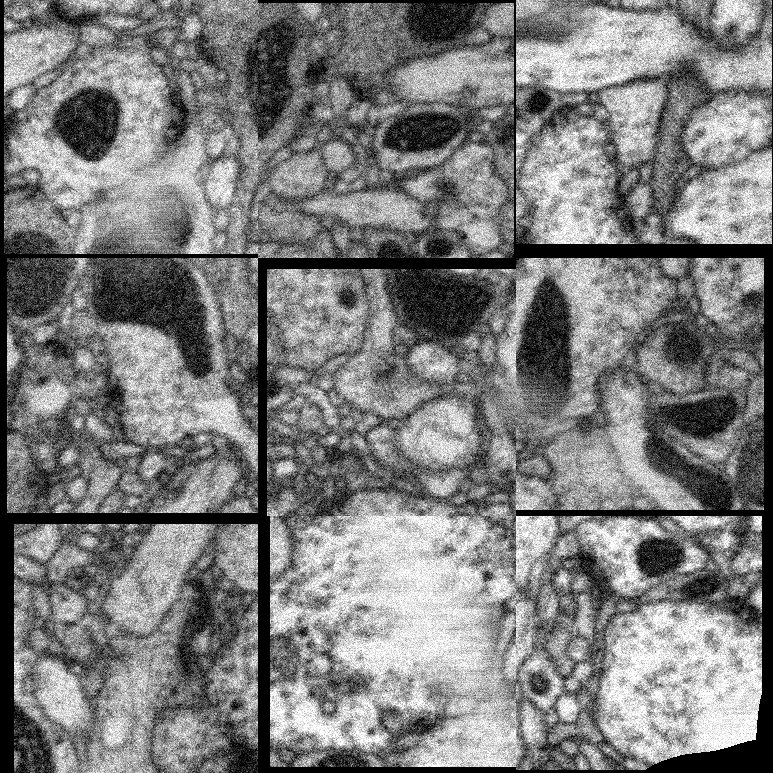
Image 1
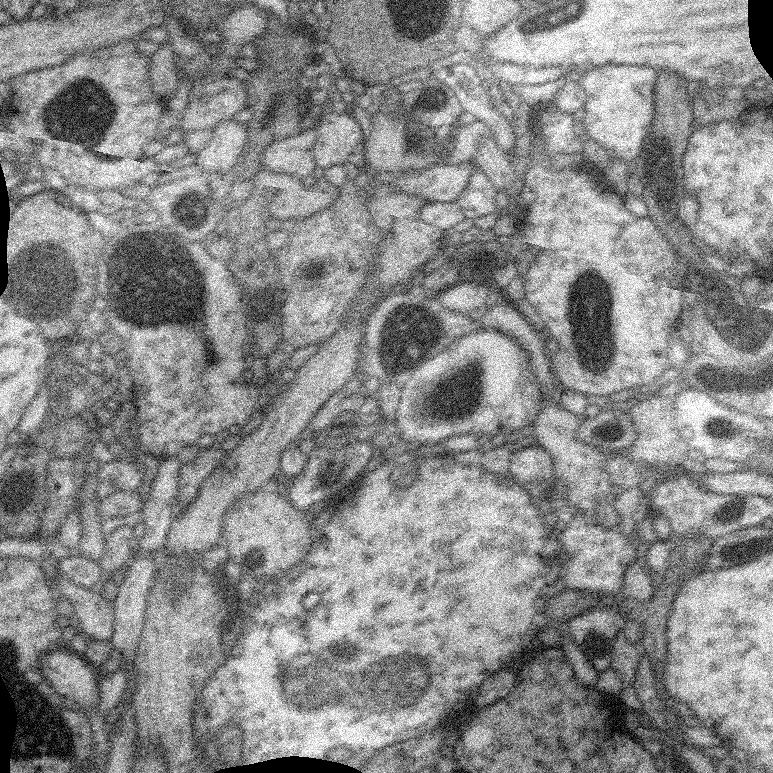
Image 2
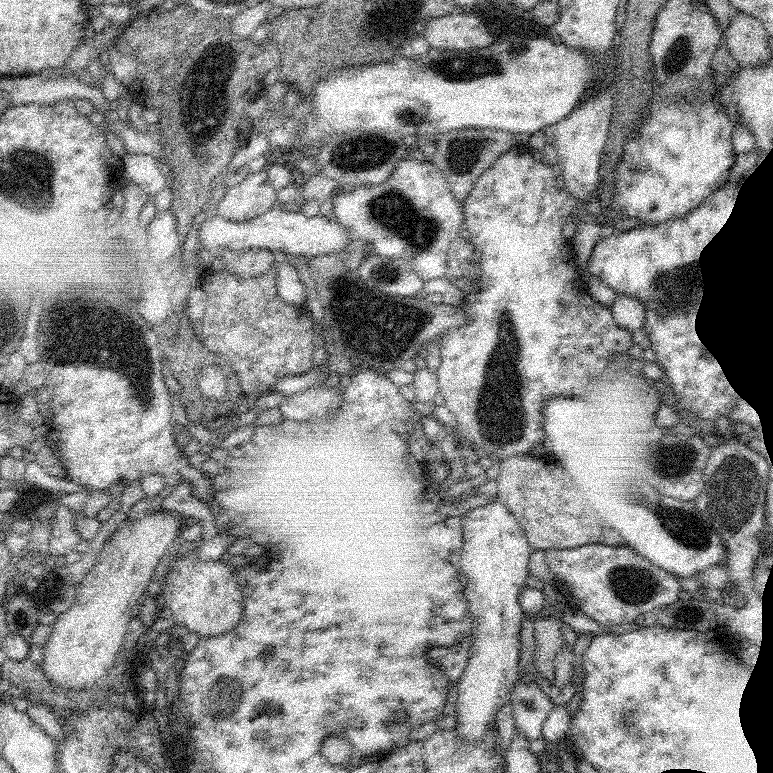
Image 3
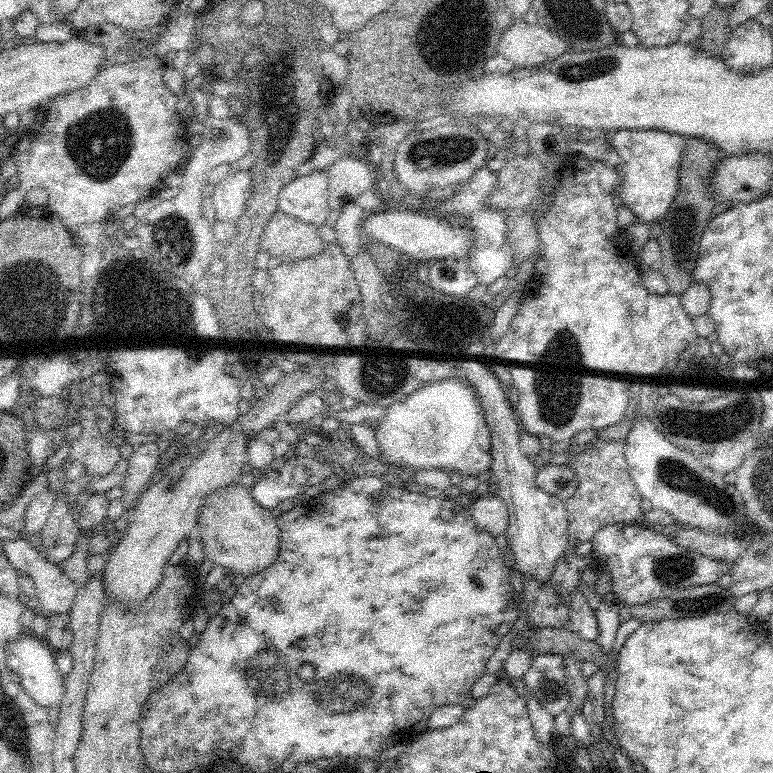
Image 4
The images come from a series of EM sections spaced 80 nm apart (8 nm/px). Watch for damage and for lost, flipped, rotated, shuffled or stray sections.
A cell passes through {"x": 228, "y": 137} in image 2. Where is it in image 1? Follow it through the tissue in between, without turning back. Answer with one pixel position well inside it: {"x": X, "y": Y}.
{"x": 220, "y": 186}

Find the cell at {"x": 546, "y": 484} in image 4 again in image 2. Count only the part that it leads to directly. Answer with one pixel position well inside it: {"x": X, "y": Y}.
{"x": 612, "y": 430}

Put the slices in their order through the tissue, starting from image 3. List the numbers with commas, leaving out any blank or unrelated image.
3, 1, 4, 2

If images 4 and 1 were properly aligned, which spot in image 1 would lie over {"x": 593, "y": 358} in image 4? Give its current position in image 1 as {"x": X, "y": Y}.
{"x": 577, "y": 317}

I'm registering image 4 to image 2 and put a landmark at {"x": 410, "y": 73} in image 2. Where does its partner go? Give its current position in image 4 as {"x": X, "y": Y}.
{"x": 435, "y": 112}

